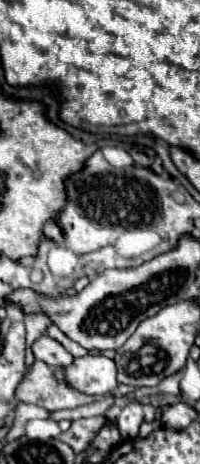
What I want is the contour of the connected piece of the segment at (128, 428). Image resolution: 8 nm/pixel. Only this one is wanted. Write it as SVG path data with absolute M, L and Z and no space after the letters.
M132 401L132 403L124 405L124 409L122 409L122 413L118 415L116 423L118 423L120 435L122 435L124 441L134 439L134 437L138 435L140 425L144 423L144 407L142 407L142 403Z

